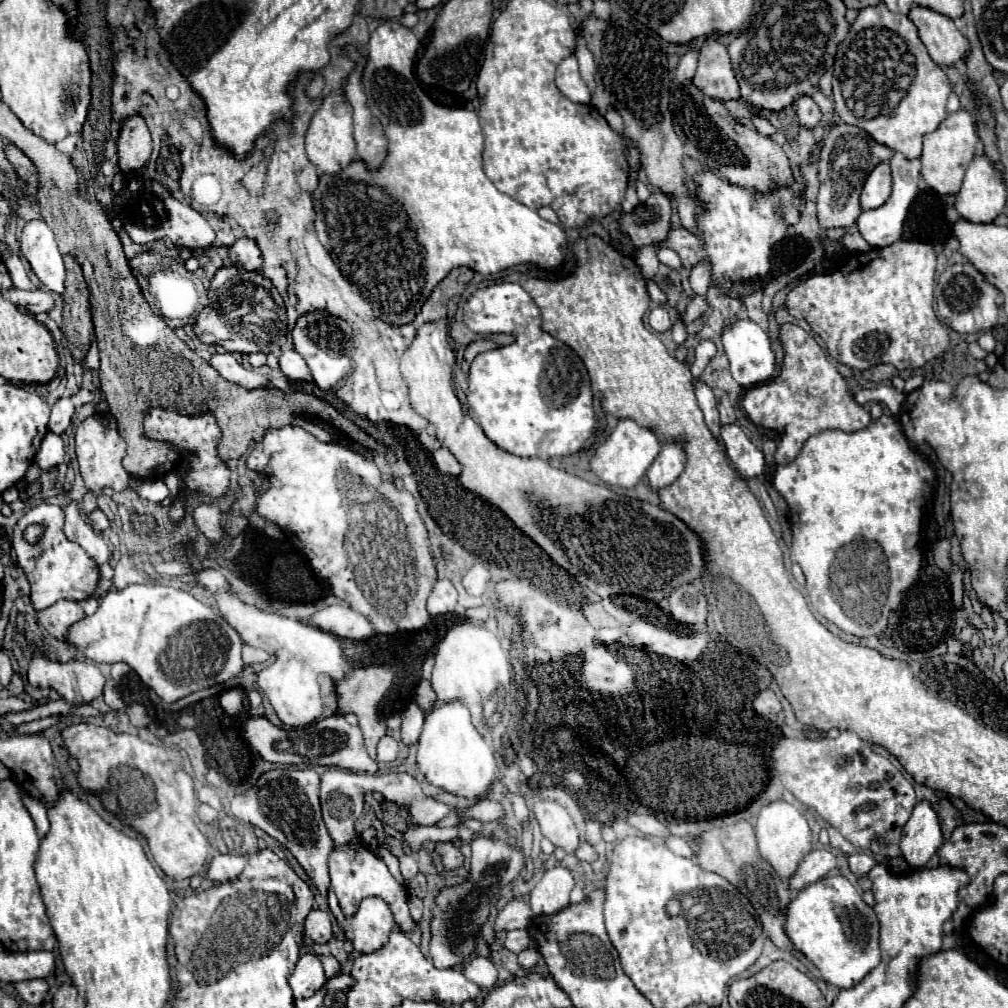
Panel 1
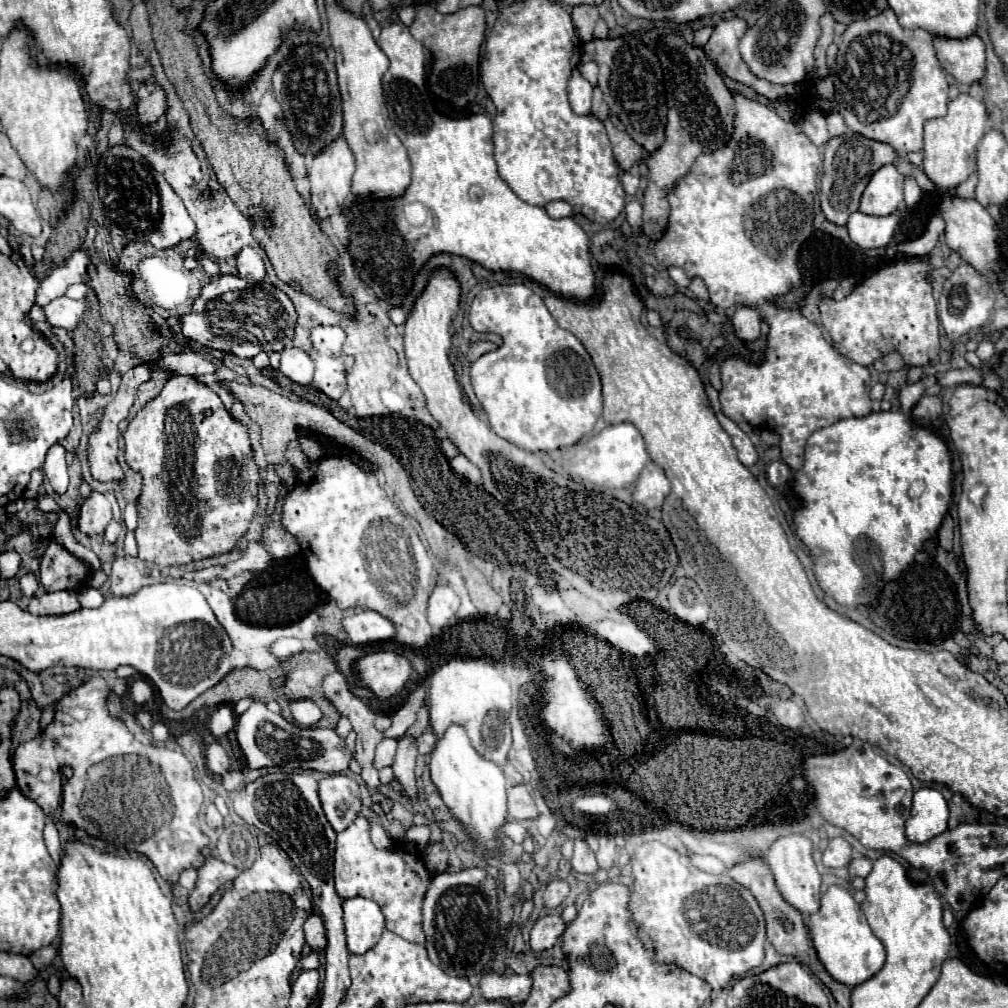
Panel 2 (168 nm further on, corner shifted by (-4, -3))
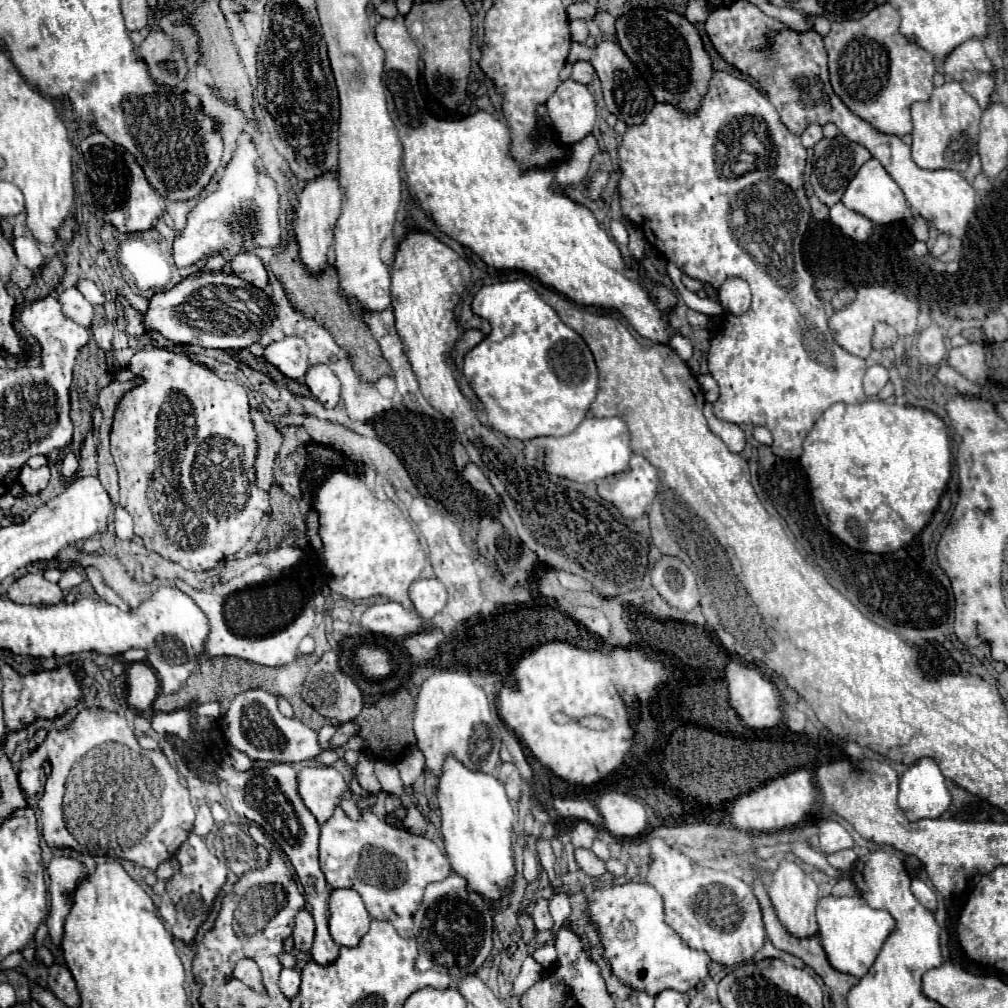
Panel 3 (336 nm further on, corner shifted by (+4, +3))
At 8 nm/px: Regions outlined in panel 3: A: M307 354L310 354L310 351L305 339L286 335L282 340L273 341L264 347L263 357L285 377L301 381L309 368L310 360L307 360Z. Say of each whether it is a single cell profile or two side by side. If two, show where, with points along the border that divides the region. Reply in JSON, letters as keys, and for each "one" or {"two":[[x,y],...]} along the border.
{"A":"one"}

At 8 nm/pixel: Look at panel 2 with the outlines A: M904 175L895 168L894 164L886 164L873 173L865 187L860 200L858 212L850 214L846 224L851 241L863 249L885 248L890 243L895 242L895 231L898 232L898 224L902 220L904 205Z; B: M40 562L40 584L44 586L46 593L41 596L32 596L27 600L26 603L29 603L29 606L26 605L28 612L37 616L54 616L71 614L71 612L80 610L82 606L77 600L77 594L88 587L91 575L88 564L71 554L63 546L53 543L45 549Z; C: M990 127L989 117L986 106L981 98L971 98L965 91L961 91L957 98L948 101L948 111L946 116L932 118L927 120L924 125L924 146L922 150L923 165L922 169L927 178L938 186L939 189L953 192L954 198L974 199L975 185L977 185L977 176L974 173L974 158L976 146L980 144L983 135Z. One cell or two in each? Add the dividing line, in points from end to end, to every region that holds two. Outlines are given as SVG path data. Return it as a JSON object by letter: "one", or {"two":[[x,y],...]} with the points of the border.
{"A":{"two":[[902,209],[895,209],[887,215],[871,215],[859,211]]},"B":{"two":[[46,593],[61,589],[77,593]]},"C":{"two":[[973,173],[962,182],[952,191]]}}

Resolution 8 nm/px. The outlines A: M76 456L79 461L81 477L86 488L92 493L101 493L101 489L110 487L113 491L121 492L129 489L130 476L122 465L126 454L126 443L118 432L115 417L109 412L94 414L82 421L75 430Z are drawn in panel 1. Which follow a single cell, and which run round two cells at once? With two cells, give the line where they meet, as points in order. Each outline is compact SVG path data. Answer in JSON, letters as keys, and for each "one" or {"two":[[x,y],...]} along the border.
{"A":"one"}

